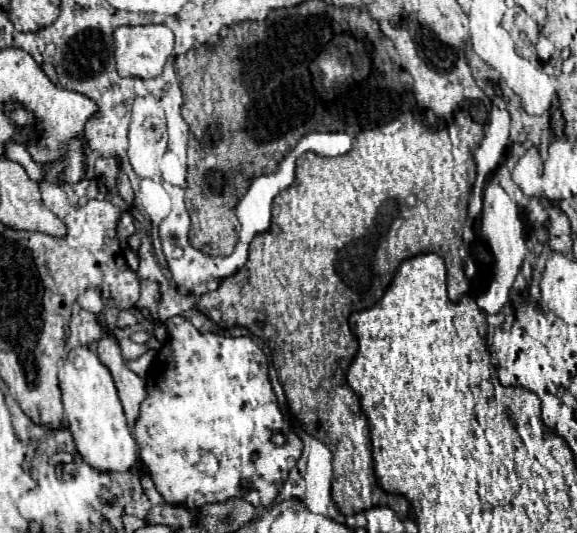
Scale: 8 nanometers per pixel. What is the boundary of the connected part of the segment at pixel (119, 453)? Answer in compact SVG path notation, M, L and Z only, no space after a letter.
M77 346L69 352L63 364L63 406L69 422L69 430L73 434L77 452L83 462L101 472L127 472L137 462L137 440L127 426L127 418L117 396L117 388L109 370L101 364L97 354L93 354L87 346Z

